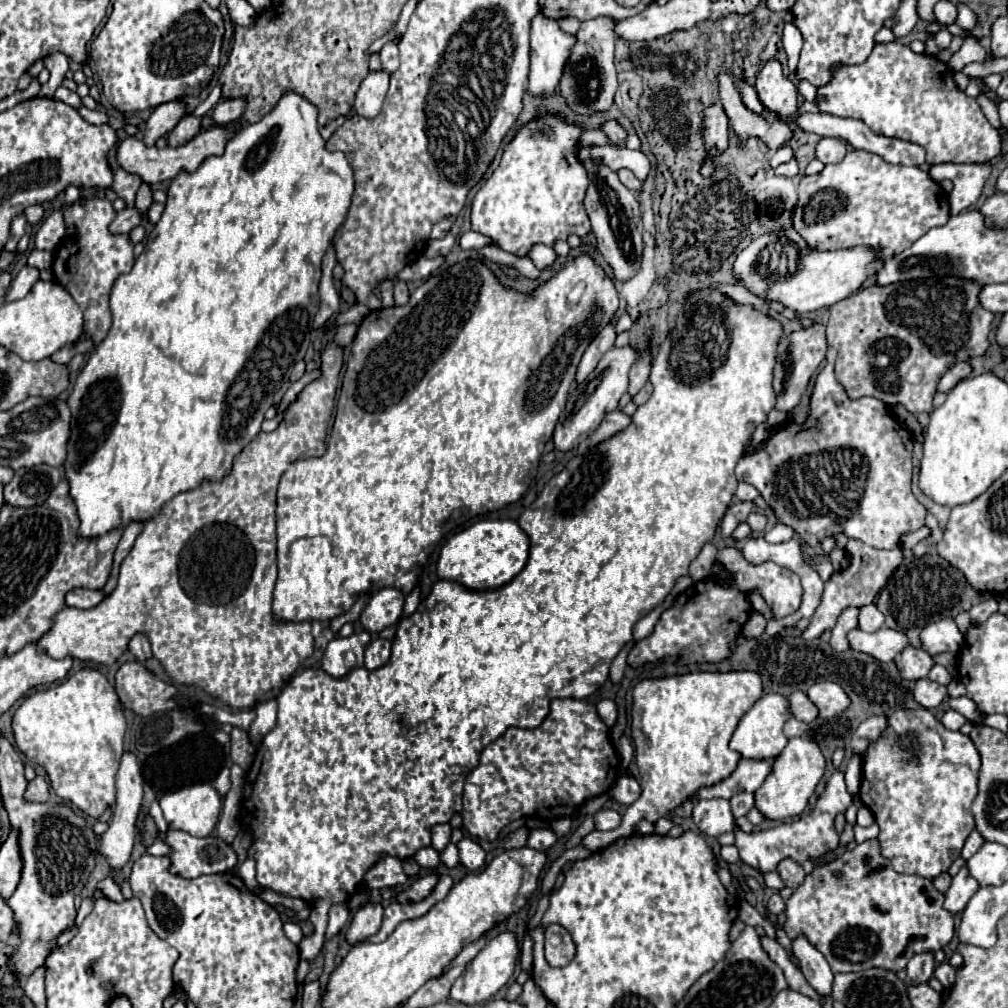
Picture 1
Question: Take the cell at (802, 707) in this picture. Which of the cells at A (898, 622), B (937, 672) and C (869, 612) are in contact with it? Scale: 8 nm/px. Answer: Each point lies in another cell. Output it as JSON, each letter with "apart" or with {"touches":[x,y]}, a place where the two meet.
{"A":"apart","B":"apart","C":"apart"}

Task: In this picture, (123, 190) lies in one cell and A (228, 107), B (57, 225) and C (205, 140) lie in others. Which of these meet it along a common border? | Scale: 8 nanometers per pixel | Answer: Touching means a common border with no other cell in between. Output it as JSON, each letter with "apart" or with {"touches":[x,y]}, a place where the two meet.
{"A":"apart","B":"apart","C":{"touches":[133,173]}}

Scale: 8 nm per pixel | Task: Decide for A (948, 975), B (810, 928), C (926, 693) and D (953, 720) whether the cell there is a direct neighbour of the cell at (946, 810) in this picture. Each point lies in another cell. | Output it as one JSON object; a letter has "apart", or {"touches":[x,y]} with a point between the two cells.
{"A":"apart","B":{"touches":[894,868]},"C":{"touches":[923,706]},"D":{"touches":[946,727]}}

